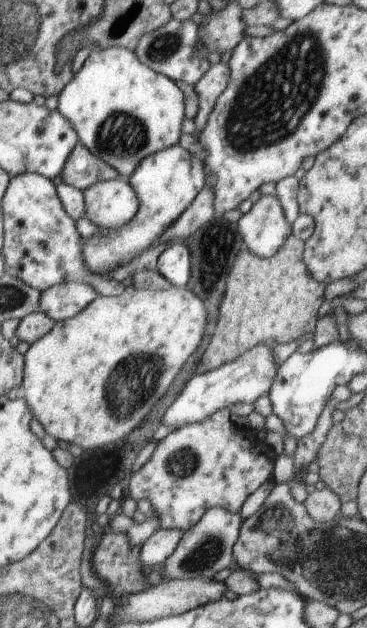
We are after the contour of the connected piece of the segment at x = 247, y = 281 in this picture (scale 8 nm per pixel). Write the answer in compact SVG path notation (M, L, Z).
M290 234L282 248L272 258L260 258L248 252L240 252L234 268L228 276L228 284L224 294L224 300L220 304L217 326L208 347L202 354L202 360L196 370L198 375L220 368L224 364L234 362L244 352L252 350L254 346L266 344L272 348L278 345L279 350L288 351L293 345L312 335L317 323L317 317L323 312L326 284L314 280L308 267L303 261L305 241Z

